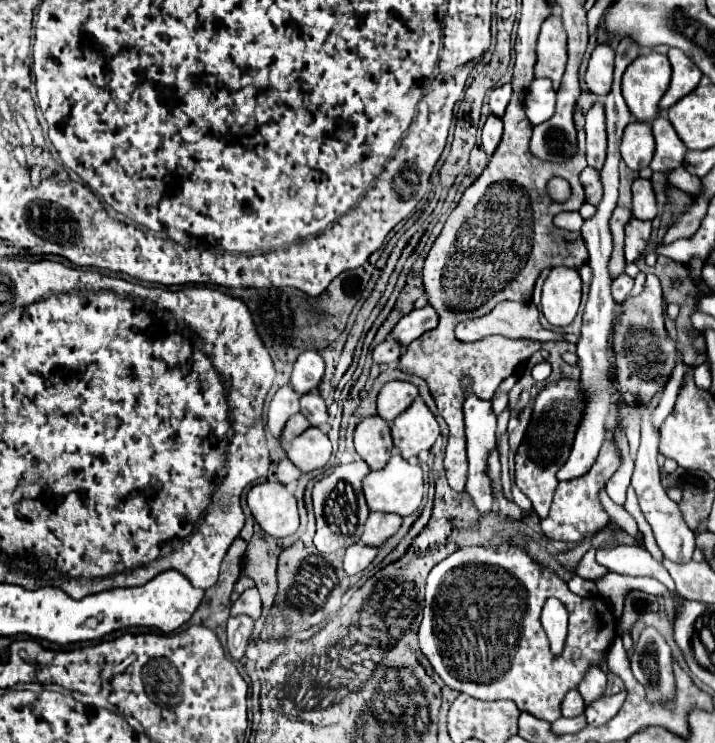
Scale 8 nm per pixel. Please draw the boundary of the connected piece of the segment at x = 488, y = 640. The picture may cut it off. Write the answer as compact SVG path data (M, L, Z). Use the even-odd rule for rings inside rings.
M507 544L497 548L461 548L429 572L423 620L417 634L421 652L449 688L479 700L513 700L519 710L555 722L561 718L565 694L575 690L587 672L565 672L569 660L579 660L567 656L585 652L571 648L565 648L563 656L551 652L547 634L541 626L541 610L549 598L561 600L569 614L587 614L585 626L591 626L589 668L601 666L603 652L609 650L617 632L615 620L605 620L609 628L603 628L591 598L573 594L565 580L537 566L523 548Z

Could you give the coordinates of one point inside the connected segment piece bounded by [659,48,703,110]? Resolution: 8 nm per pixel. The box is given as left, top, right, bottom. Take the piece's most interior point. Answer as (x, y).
(686, 75)

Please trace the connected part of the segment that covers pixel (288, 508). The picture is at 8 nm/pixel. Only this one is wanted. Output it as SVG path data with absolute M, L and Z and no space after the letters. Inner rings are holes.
M261 482L247 492L247 506L263 532L285 538L297 532L299 514L295 496L279 482Z

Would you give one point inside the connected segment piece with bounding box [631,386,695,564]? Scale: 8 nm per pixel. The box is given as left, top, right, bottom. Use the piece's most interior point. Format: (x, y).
(677, 542)

